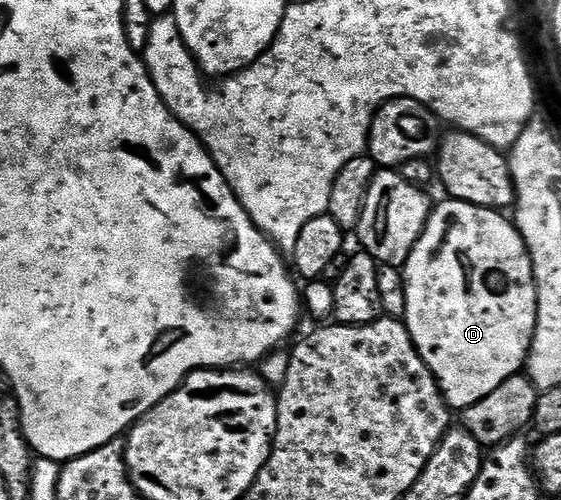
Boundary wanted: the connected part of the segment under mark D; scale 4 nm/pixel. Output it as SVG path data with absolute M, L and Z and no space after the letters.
M443 199L440 205L438 202L432 208L427 225L417 239L409 259L401 267L401 272L405 283L405 315L402 320L413 339L416 351L421 355L421 359L425 359L429 371L433 371L439 384L439 390L443 392L443 398L446 399L452 410L465 410L480 399L485 399L485 395L490 395L497 387L501 387L501 383L505 383L505 379L520 376L521 370L526 366L537 327L537 287L533 275L533 263L527 250L527 241L519 233L518 227L510 216L504 215L498 209L486 209L477 207L473 203Z

